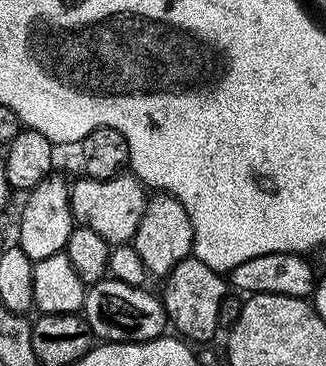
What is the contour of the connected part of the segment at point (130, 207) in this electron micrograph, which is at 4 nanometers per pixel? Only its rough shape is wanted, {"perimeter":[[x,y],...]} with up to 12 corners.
{"perimeter":[[132,174],[72,181],[74,217],[110,245],[139,230],[147,188]]}

